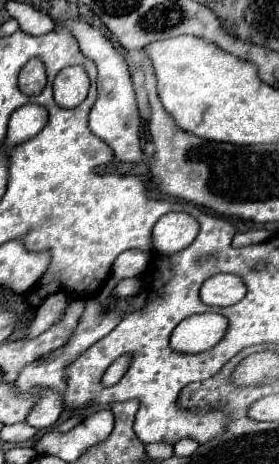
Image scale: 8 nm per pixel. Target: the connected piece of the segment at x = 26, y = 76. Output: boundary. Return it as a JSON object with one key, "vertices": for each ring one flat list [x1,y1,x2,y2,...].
{"vertices":[[31,59,19,73,19,89,27,95,39,95,45,85,45,67,39,59]]}

